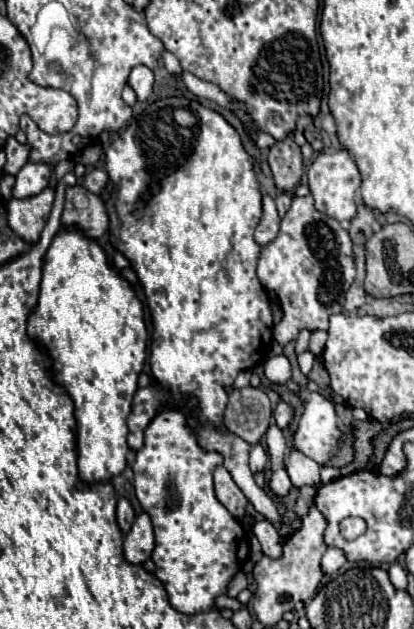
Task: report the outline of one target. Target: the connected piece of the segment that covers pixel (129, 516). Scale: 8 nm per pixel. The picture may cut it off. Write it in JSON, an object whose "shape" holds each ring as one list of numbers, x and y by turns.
{"shape":[[119,498,119,504,117,504,117,522,119,522,119,528,123,534,129,532,131,524,135,520,135,512,133,512,133,506,127,498]]}

